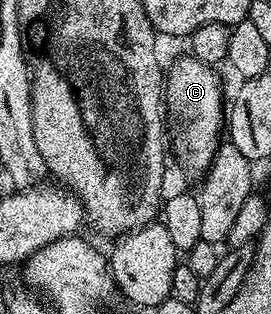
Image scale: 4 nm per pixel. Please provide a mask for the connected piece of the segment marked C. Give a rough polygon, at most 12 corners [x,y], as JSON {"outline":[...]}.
{"outline":[[191,54],[166,72],[180,120],[176,152],[208,171],[226,128],[226,96],[211,64]]}

